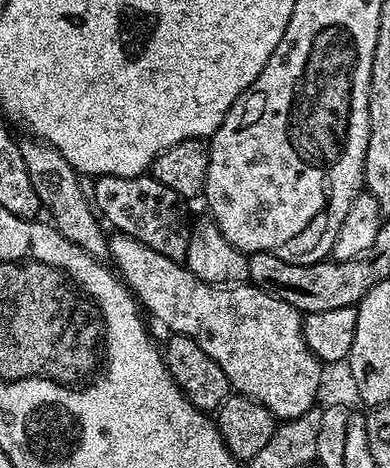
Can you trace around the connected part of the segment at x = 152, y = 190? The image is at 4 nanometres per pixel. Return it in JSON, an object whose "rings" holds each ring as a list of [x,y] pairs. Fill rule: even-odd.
{"rings":[[[142,173],[137,178],[99,176],[95,183],[95,209],[109,227],[113,226],[113,231],[146,244],[146,248],[154,248],[154,252],[162,252],[162,256],[170,260],[184,262],[190,233],[190,217],[188,218],[188,210],[184,207],[187,206],[185,199],[181,198],[178,192],[174,192],[174,188],[166,188],[166,184],[147,173]]]}

